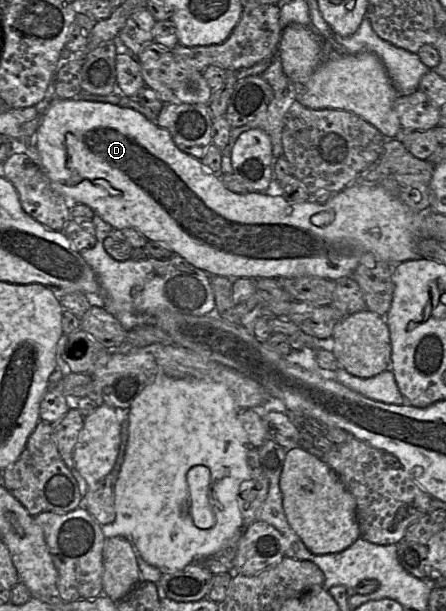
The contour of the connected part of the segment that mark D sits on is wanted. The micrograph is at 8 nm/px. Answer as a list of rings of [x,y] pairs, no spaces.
[[[55,98],[41,116],[40,125],[34,136],[34,146],[41,158],[41,168],[49,179],[52,188],[71,204],[85,204],[91,207],[95,214],[115,229],[131,228],[140,232],[147,239],[165,243],[175,254],[180,255],[195,267],[204,270],[208,275],[219,275],[229,279],[314,276],[334,281],[351,276],[364,255],[372,255],[378,263],[384,263],[391,268],[400,262],[421,257],[417,250],[417,241],[420,239],[420,218],[429,210],[414,212],[381,186],[346,186],[343,190],[334,193],[325,204],[315,204],[307,200],[292,202],[287,201],[282,196],[268,196],[262,192],[234,193],[223,185],[219,174],[207,170],[200,160],[181,151],[166,129],[130,108],[75,98]]]

